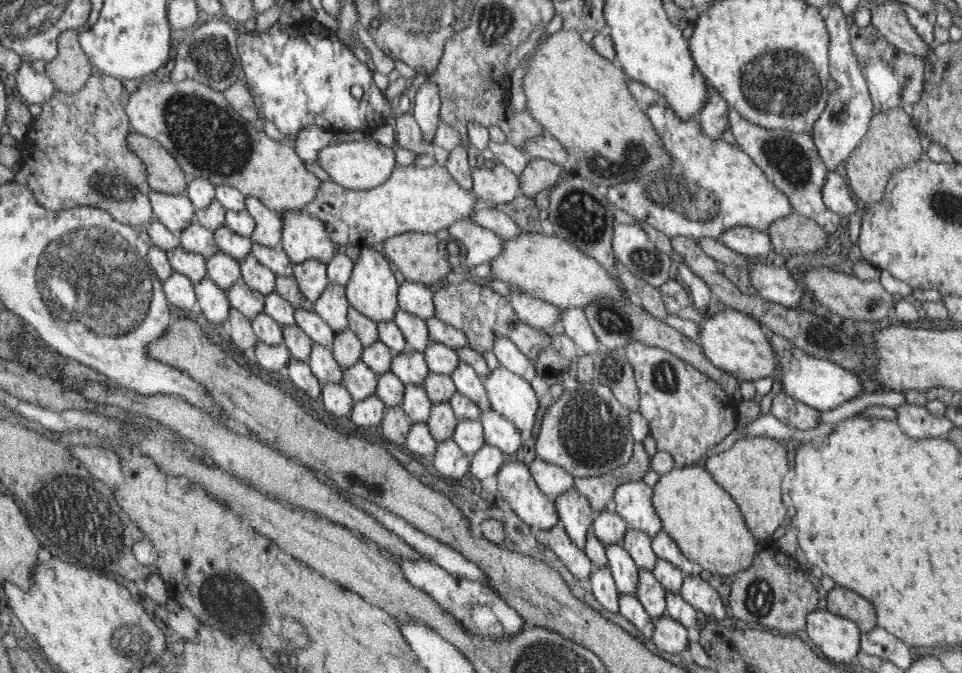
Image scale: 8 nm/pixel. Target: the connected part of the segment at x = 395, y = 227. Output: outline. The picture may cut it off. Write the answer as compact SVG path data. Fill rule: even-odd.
M396 164L391 178L379 187L345 189L332 180L322 182L316 199L300 210L327 224L327 231L338 245L372 247L404 233L435 233L458 221L471 221L478 204L474 190L464 189L445 165L421 167Z

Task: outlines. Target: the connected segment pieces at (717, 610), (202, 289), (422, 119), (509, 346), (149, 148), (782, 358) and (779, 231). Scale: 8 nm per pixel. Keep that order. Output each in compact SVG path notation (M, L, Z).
M703 575L686 577L679 592L687 604L710 616L719 623L726 621L726 608L720 594L712 587Z
M204 277L194 286L197 298L196 309L200 310L212 325L224 322L229 315L231 304L224 292L209 277Z
M432 75L428 76L426 82L420 86L412 108L412 116L422 129L422 139L430 144L433 143L438 129L441 108L440 95L438 95L440 91L436 81L432 81L432 77Z
M497 336L494 342L494 354L498 362L506 367L508 371L515 372L518 376L524 377L529 383L534 378L535 368L532 362L524 353L520 352L509 338Z
M134 132L127 142L132 153L147 164L148 184L153 191L177 195L186 190L185 172L180 170L181 166L172 153L168 153L158 141Z
M768 328L768 340L771 340L772 348L775 350L775 357L778 361L774 378L782 381L782 391L786 391L792 398L800 400L819 411L832 410L843 402L848 402L860 397L864 392L862 378L854 372L845 369L843 366L808 356L796 346L792 345L787 338L776 334Z
M795 212L776 220L767 232L773 254L782 254L787 258L818 252L827 246L827 232L814 220Z

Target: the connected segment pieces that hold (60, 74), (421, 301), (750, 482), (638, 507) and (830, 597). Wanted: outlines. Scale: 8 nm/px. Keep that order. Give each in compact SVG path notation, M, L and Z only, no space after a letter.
M78 28L64 30L58 36L56 59L46 64L47 78L57 91L78 93L90 78L90 58L78 44Z
M406 280L399 290L400 308L424 320L435 316L433 287L420 281Z
M746 435L740 437L731 448L708 457L704 467L715 480L727 489L742 510L747 527L759 541L772 537L774 530L786 518L786 506L782 504L780 484L786 476L788 464L786 446L765 435Z
M646 481L627 482L615 488L613 498L616 501L615 512L626 522L628 529L643 530L648 536L656 536L663 528L662 518L656 512L654 505L654 488Z
M834 587L827 595L828 609L831 614L854 621L862 632L877 626L875 608L864 597L848 588Z

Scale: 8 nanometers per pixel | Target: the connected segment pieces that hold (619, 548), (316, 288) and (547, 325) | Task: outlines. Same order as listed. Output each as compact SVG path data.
M622 544L605 545L608 568L619 594L634 594L639 582L639 568Z
M306 259L302 263L293 263L293 274L300 292L314 302L329 285L327 264L318 259Z
M511 289L510 300L518 315L532 328L552 330L553 324L561 320L564 310L522 290Z

